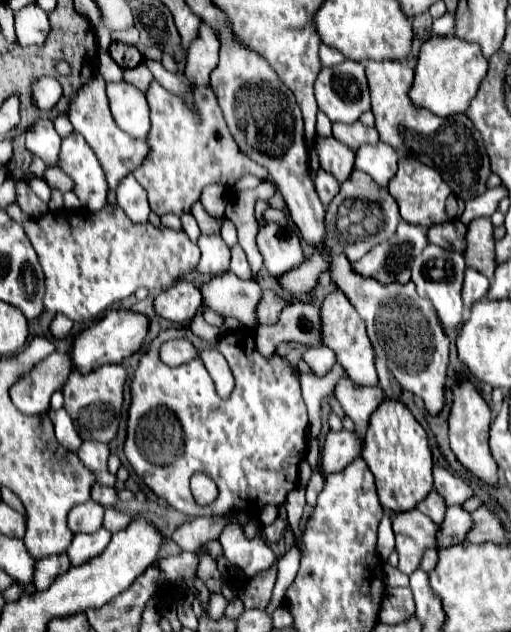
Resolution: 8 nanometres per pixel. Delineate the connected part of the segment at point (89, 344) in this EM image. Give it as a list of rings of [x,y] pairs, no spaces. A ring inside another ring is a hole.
[[[109,310],[105,318],[101,318],[97,324],[85,328],[73,342],[71,358],[73,366],[77,370],[83,370],[83,374],[89,374],[91,370],[99,368],[101,364],[121,364],[125,358],[137,354],[143,346],[143,340],[149,332],[149,318],[141,312],[133,310]]]

